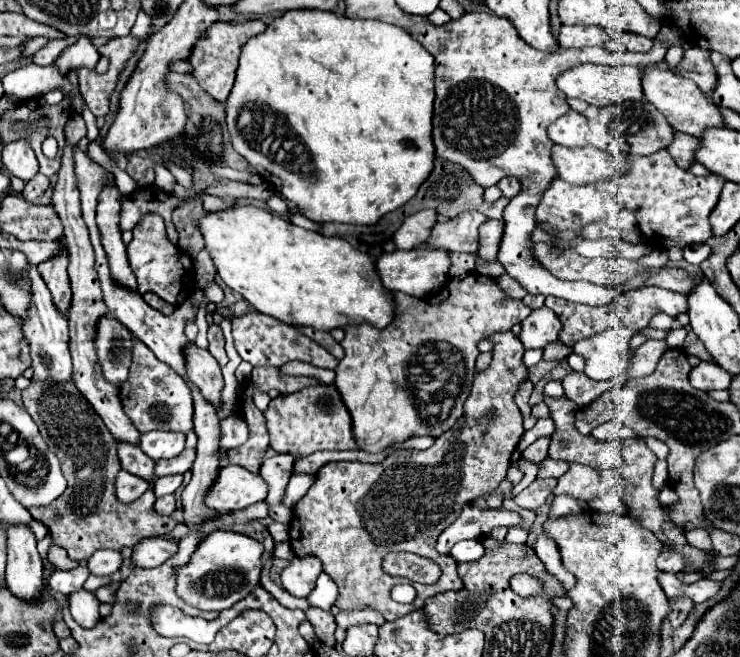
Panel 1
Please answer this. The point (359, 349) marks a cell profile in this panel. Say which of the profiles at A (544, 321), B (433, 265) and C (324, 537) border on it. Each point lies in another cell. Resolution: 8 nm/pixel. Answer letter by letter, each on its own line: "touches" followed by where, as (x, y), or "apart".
A: touches (526, 316)
B: touches (409, 294)
C: touches (469, 394)

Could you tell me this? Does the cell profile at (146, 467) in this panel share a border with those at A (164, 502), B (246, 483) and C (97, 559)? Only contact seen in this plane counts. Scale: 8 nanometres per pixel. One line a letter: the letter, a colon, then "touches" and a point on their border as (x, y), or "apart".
A: apart
B: apart
C: apart

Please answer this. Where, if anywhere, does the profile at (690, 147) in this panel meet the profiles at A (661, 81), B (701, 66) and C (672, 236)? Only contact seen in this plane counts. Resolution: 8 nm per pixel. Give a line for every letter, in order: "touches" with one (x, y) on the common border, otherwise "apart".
A: touches (688, 134)
B: apart
C: touches (675, 161)

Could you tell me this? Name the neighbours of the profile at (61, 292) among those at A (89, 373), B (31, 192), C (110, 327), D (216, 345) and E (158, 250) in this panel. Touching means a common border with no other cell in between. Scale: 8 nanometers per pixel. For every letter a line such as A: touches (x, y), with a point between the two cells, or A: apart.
A: touches (68, 279)
B: apart
C: apart
D: apart
E: apart

